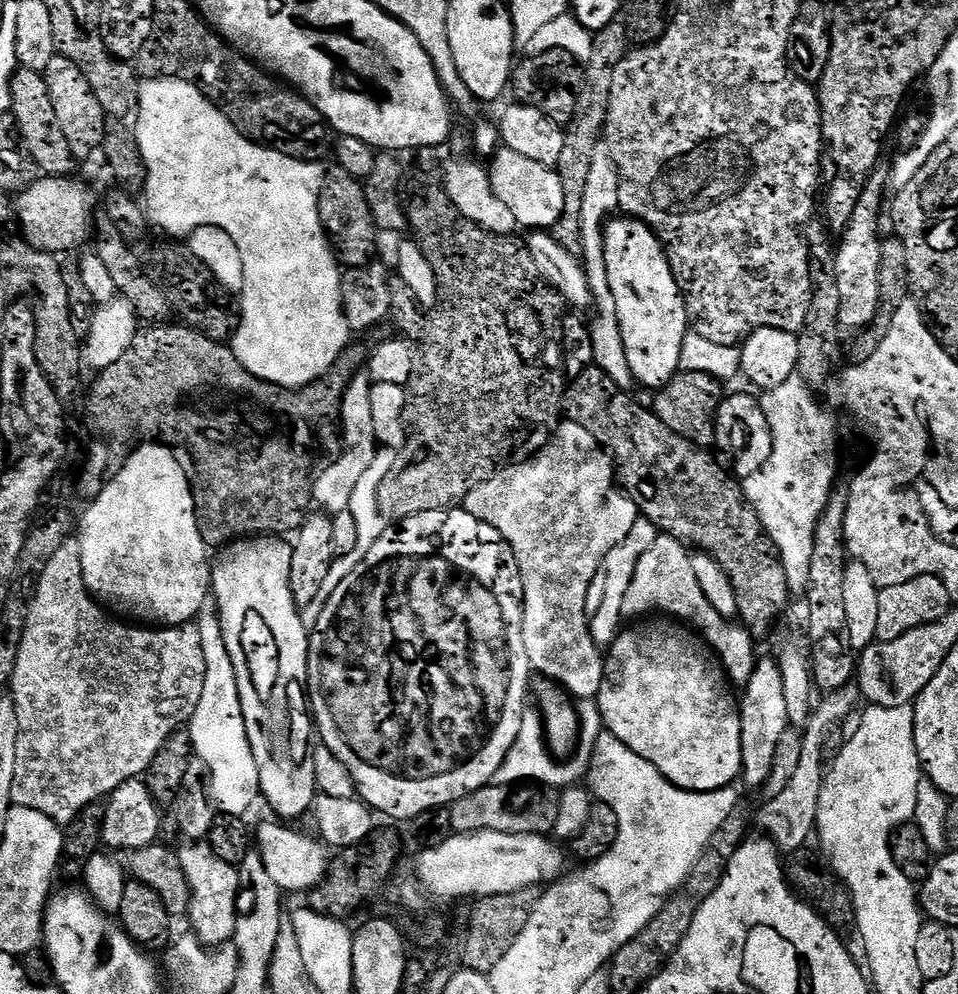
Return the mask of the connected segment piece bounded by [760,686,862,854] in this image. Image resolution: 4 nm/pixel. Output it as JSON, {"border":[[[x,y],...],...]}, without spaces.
{"border":[[[849,686],[839,688],[827,693],[824,701],[815,705],[812,718],[806,725],[803,733],[804,745],[802,746],[802,758],[798,762],[798,770],[794,778],[790,778],[786,790],[778,794],[778,798],[767,801],[760,812],[760,824],[765,828],[777,849],[784,854],[796,854],[808,839],[813,839],[816,832],[816,815],[818,814],[818,798],[820,797],[820,785],[824,783],[826,775],[825,765],[820,765],[820,747],[824,744],[824,731],[835,726],[839,720],[844,720],[856,708],[856,703],[861,703],[862,697],[859,688]]]}

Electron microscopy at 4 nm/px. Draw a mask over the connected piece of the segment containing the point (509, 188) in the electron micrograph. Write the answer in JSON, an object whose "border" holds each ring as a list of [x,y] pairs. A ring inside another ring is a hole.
{"border":[[[501,147],[491,157],[488,168],[490,186],[494,186],[494,194],[514,210],[517,225],[524,230],[551,230],[562,218],[562,182],[555,168],[548,168],[542,162],[534,162],[530,158],[518,154],[518,150]]]}

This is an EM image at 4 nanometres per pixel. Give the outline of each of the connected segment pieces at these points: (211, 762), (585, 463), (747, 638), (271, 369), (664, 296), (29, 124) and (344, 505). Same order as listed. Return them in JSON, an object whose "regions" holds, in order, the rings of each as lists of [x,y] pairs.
{"regions":[[[[215,603],[204,604],[194,622],[198,626],[198,634],[202,634],[202,654],[206,654],[206,686],[202,686],[202,698],[186,731],[192,738],[194,756],[206,762],[212,771],[211,797],[215,807],[223,815],[243,817],[248,814],[244,812],[250,811],[256,800],[261,799],[261,794],[258,762],[254,762],[254,750],[250,750],[250,738],[246,738],[234,662],[230,662],[230,653],[226,651],[220,612]]],[[[563,423],[555,425],[555,428],[557,427],[556,433],[541,446],[537,456],[532,456],[529,460],[522,461],[521,464],[509,463],[499,472],[495,472],[489,480],[482,482],[482,486],[474,486],[474,490],[470,490],[470,494],[466,494],[462,507],[464,511],[474,514],[474,518],[494,526],[498,530],[498,534],[502,534],[504,543],[510,546],[510,550],[518,562],[518,570],[522,574],[522,590],[524,591],[522,642],[526,646],[526,658],[532,664],[533,673],[549,680],[555,680],[568,693],[569,697],[575,698],[577,701],[596,700],[600,695],[600,687],[604,677],[605,657],[602,655],[601,645],[594,642],[588,629],[586,594],[590,594],[590,582],[594,582],[594,574],[598,574],[598,566],[602,566],[602,558],[606,558],[606,554],[610,554],[610,550],[614,550],[614,546],[618,546],[618,542],[622,542],[622,538],[626,538],[626,534],[630,534],[630,529],[638,519],[638,513],[636,503],[631,500],[627,492],[618,483],[617,465],[612,457],[605,452],[604,447],[594,438],[594,434],[590,434],[590,430],[582,430],[582,426],[577,424]]],[[[661,534],[654,546],[642,554],[642,562],[638,562],[634,570],[634,582],[630,582],[630,590],[626,590],[626,598],[622,601],[622,614],[628,622],[659,614],[695,630],[716,653],[725,676],[733,685],[748,684],[754,674],[758,659],[757,641],[743,623],[733,622],[710,606],[710,598],[702,594],[702,586],[698,586],[698,578],[694,578],[689,549],[672,536]]],[[[144,80],[143,83],[140,143],[143,145],[144,156],[148,159],[148,167],[151,168],[151,179],[142,185],[142,192],[144,192],[142,200],[146,205],[149,221],[155,227],[157,224],[168,235],[168,238],[187,238],[194,230],[198,230],[202,226],[218,226],[222,230],[226,230],[226,234],[230,234],[230,238],[234,238],[234,246],[238,246],[238,254],[242,254],[242,266],[245,269],[244,289],[238,293],[239,320],[235,333],[231,337],[230,347],[241,364],[264,376],[266,382],[274,383],[285,390],[307,388],[308,385],[315,384],[321,378],[327,377],[328,373],[332,371],[336,359],[343,354],[350,343],[350,329],[344,317],[344,307],[342,306],[342,290],[340,289],[342,268],[336,259],[336,253],[332,251],[332,245],[328,243],[328,238],[324,234],[318,210],[320,187],[326,171],[325,165],[311,160],[296,160],[293,156],[266,148],[263,144],[243,136],[239,128],[233,126],[227,112],[211,104],[198,88],[192,84],[187,84],[185,80]]],[[[609,219],[604,225],[605,260],[610,289],[613,290],[614,301],[617,303],[617,318],[621,326],[622,342],[625,344],[626,359],[636,382],[644,383],[651,390],[659,390],[681,371],[682,342],[690,331],[688,311],[684,308],[680,287],[670,270],[668,256],[656,233],[638,219],[616,219]]],[[[18,67],[12,76],[12,106],[10,114],[16,119],[24,144],[28,147],[28,157],[41,173],[49,176],[71,177],[78,167],[76,156],[66,142],[66,134],[58,122],[54,102],[50,102],[50,86],[46,86],[44,73],[29,68]]],[[[361,370],[349,382],[344,396],[338,402],[342,405],[344,414],[338,419],[342,438],[347,445],[346,450],[339,452],[338,460],[332,463],[321,475],[313,481],[313,503],[327,515],[336,515],[349,509],[350,498],[357,488],[360,476],[367,468],[373,467],[376,461],[378,441],[374,434],[374,413],[370,407],[370,390],[374,381],[367,371]]]]}

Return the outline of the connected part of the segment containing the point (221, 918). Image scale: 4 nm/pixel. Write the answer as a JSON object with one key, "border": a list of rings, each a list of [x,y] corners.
{"border":[[[188,842],[184,846],[184,849],[179,849],[178,855],[182,870],[186,874],[186,882],[190,882],[192,891],[192,904],[188,907],[187,915],[187,919],[192,920],[191,931],[195,932],[205,946],[224,943],[227,945],[235,934],[236,903],[240,892],[240,869],[230,862],[222,862],[222,858],[218,858],[218,854],[214,854],[214,850],[206,842]]]}

